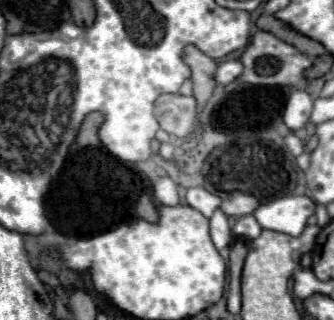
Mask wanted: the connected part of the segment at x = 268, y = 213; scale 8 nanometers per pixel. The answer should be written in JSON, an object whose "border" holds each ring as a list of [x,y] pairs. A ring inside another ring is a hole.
{"border":[[[290,195],[258,207],[258,211],[254,211],[254,217],[262,225],[262,229],[272,229],[298,237],[304,231],[308,217],[314,213],[316,203],[310,197]]]}

